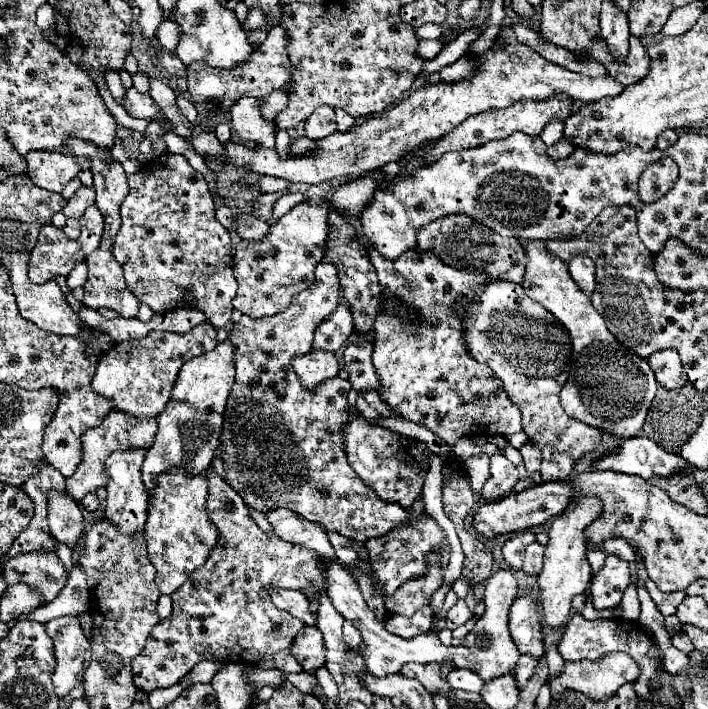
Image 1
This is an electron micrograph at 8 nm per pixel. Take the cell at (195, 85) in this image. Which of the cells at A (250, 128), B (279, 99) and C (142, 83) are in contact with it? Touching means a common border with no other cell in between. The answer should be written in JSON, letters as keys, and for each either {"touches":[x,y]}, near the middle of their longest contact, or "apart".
{"A":{"touches":[241,98]},"B":{"touches":[272,93]},"C":"apart"}

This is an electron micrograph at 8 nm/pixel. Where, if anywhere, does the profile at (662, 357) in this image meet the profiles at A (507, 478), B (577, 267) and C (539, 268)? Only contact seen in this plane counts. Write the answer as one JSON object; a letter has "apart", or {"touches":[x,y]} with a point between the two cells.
{"A":"apart","B":"apart","C":{"touches":[653,373]}}

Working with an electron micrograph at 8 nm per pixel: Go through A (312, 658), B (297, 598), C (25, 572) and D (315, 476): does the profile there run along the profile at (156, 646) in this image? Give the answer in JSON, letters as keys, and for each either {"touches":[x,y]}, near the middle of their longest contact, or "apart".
{"A":{"touches":[291,649]},"B":{"touches":[282,609]},"C":"apart","D":{"touches":[235,491]}}

